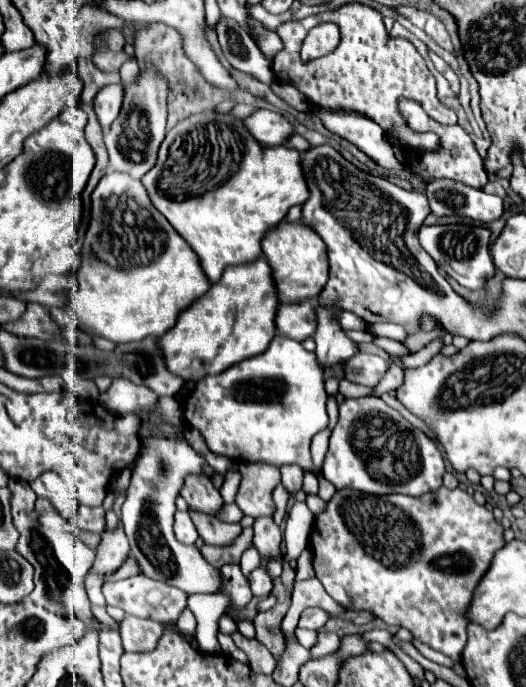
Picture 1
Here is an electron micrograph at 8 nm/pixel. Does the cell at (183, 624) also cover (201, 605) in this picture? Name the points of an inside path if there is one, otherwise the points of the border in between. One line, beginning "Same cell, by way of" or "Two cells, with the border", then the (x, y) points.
Two cells, with the border (187, 607), (192, 611), (197, 621), (194, 637)

